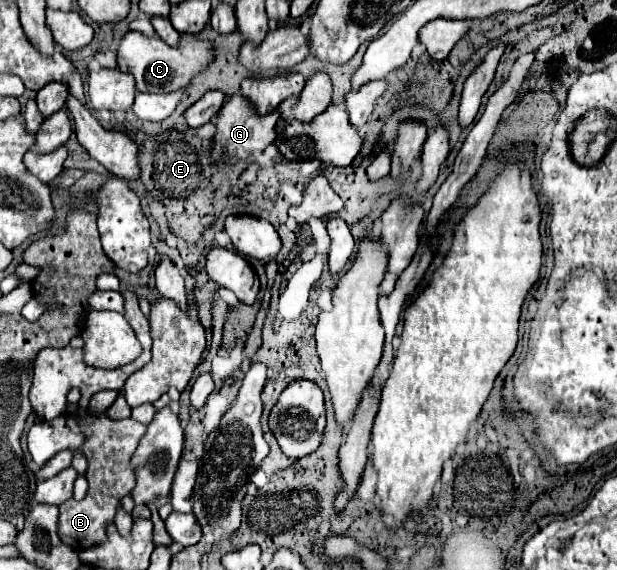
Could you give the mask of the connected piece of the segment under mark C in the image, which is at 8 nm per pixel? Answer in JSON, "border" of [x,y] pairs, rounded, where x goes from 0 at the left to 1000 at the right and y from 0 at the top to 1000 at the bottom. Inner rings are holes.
{"border":[[[209,54],[196,65],[190,86],[190,121],[212,128],[222,142],[222,160],[235,163],[277,163],[300,153],[345,100],[335,72],[319,72],[313,61],[293,61],[290,82],[274,82],[261,65],[235,65],[222,54]]]}

